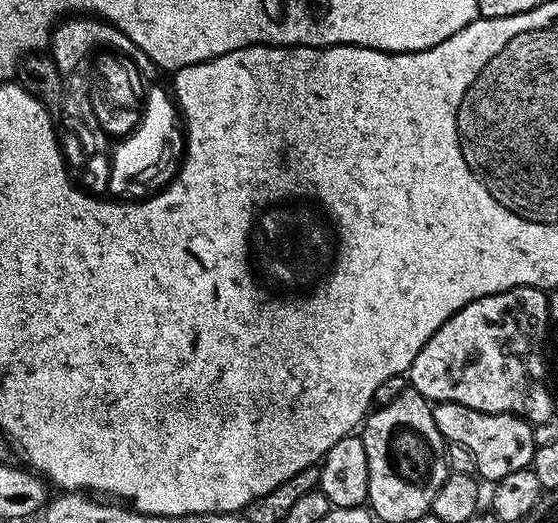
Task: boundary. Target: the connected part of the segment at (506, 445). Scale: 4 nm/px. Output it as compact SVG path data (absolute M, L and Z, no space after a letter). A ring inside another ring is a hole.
M437 402L432 406L434 424L438 424L438 432L442 432L445 443L462 444L462 448L470 448L476 461L476 474L485 483L494 484L502 480L502 476L510 476L510 472L518 472L531 467L532 458L536 454L538 439L533 423L516 414L491 414L478 412L474 408L466 408L466 404L453 402Z

